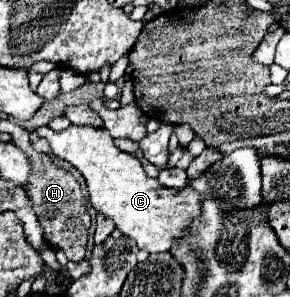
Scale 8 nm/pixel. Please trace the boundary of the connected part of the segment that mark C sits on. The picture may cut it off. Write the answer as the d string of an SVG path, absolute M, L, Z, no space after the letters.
M70 125L64 131L52 131L48 126L42 126L35 132L50 143L50 149L58 159L68 161L82 173L92 207L104 217L112 219L122 235L134 239L138 247L148 253L170 251L174 243L188 235L192 221L202 215L200 193L192 191L190 187L180 191L168 189L162 187L158 179L150 179L134 155L128 155L114 145L114 139L106 129Z

